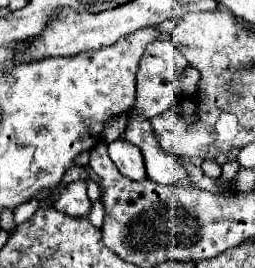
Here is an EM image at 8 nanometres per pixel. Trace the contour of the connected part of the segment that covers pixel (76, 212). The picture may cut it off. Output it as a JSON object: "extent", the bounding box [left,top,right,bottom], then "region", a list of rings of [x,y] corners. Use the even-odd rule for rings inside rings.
{"extent":[54,180,90,216],"region":[[[74,180],[72,184],[68,184],[62,190],[60,198],[56,200],[54,208],[72,216],[86,216],[86,212],[90,210],[90,200],[86,196],[86,182]]]}

